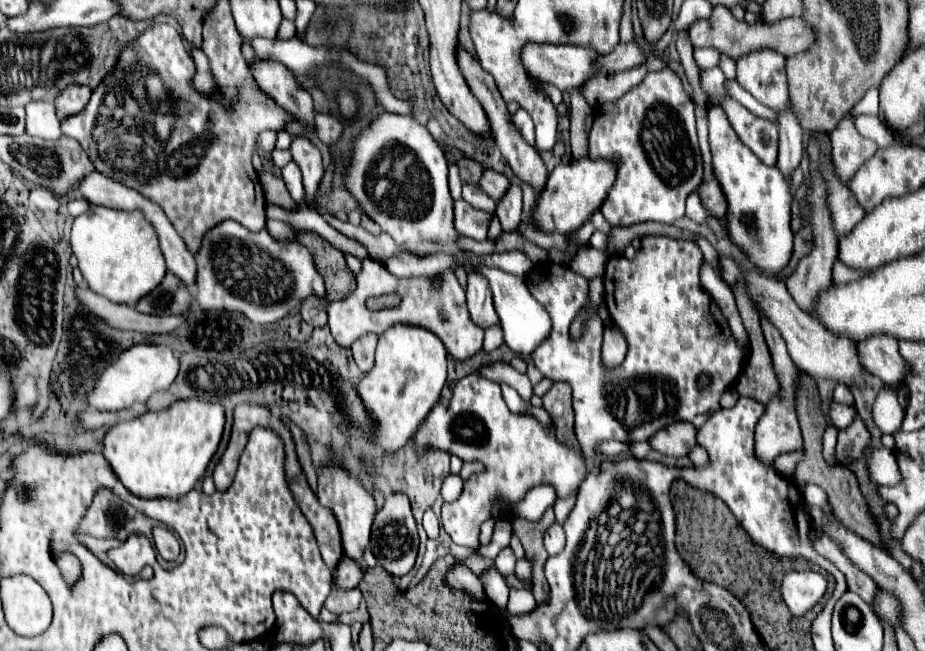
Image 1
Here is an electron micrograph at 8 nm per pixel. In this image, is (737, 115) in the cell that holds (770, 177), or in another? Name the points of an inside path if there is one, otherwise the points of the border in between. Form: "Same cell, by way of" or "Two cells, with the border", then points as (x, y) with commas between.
Two cells, with the border (723, 108), (729, 124), (732, 125), (733, 132), (736, 132), (740, 141), (748, 149), (751, 149), (752, 153), (764, 165), (776, 166)

